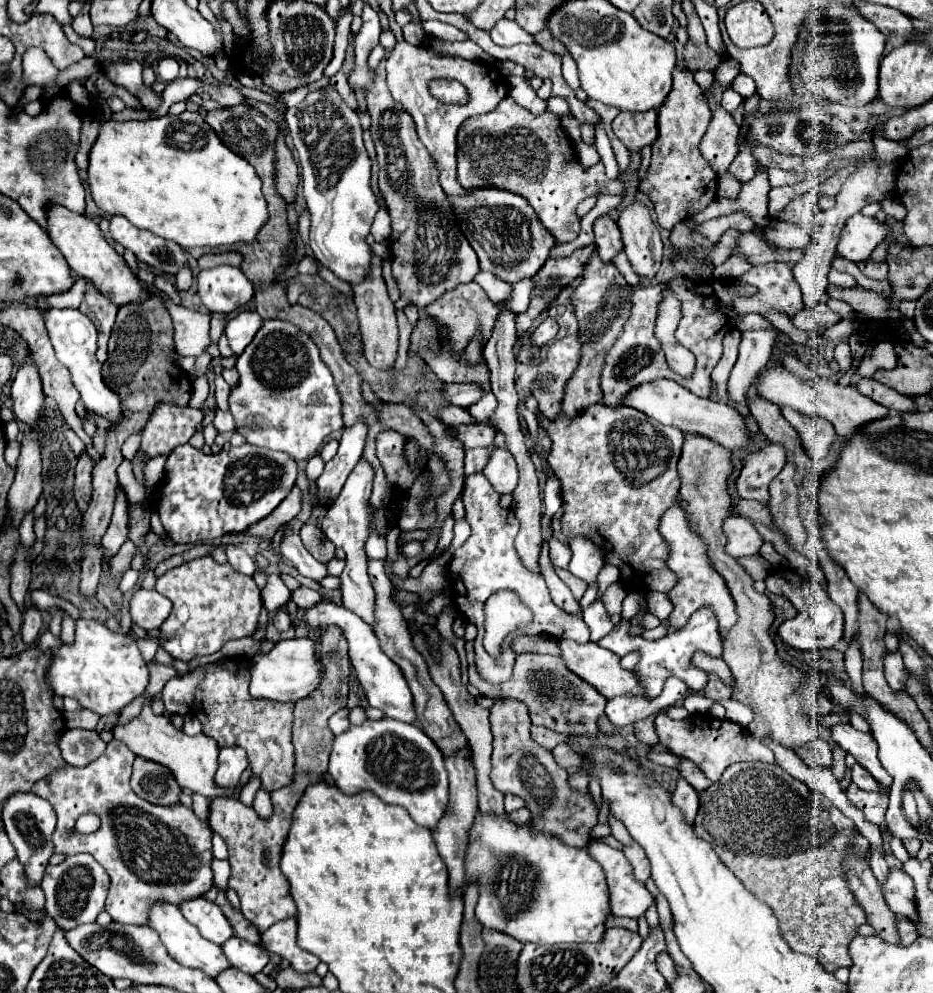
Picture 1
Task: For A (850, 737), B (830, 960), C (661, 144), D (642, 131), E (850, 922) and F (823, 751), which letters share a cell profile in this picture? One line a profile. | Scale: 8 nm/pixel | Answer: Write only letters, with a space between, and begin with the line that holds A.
A
B E
C
D
F

